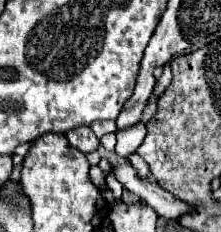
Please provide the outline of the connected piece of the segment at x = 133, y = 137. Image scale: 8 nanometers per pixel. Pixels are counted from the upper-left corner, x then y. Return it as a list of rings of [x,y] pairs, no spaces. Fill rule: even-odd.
[[[139,122],[137,126],[129,128],[129,130],[123,130],[123,132],[117,132],[117,146],[115,146],[115,152],[121,156],[121,158],[129,158],[131,154],[137,152],[137,148],[141,146],[145,138],[145,126]]]

